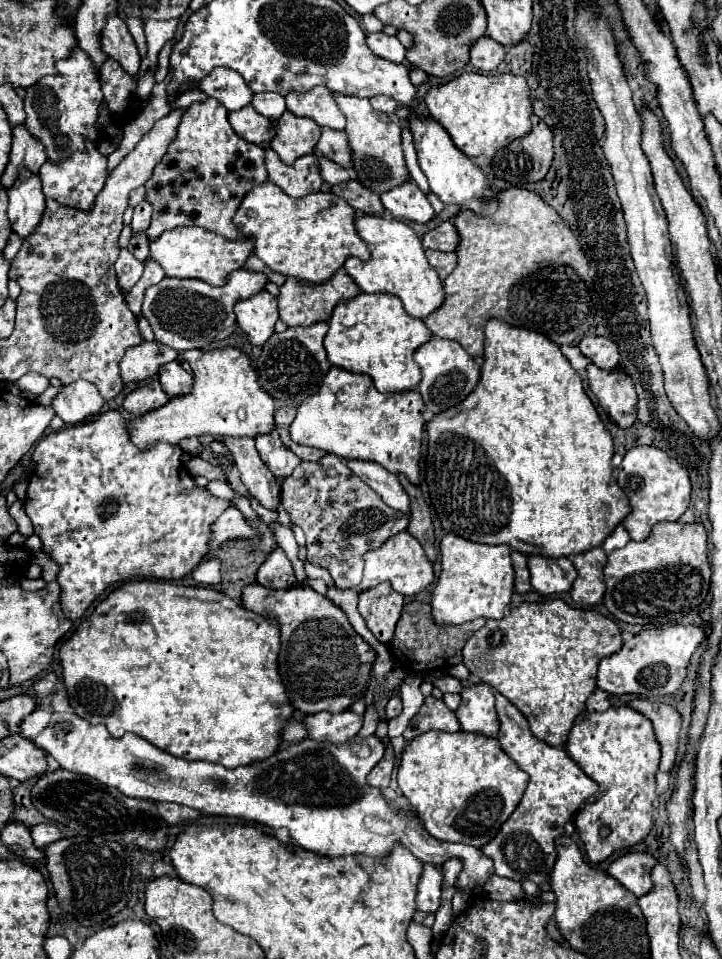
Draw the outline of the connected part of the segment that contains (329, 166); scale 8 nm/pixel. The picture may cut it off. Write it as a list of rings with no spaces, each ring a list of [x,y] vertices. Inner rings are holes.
[[[316,156],[316,162],[318,162],[318,168],[320,168],[322,178],[324,178],[328,184],[338,184],[338,182],[350,180],[346,168],[342,168],[340,164],[334,164],[334,162],[328,160],[326,156]]]

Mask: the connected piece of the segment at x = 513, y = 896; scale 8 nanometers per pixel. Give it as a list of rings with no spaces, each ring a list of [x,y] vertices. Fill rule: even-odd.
[[[496,874],[490,878],[490,882],[484,884],[484,895],[492,900],[506,900],[506,902],[526,898],[524,890],[520,888],[520,882],[506,880],[506,878],[500,878]]]

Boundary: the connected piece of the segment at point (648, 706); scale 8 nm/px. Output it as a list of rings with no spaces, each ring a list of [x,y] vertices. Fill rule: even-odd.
[[[630,700],[630,702],[626,702],[626,706],[638,710],[652,722],[654,736],[656,736],[656,740],[660,744],[660,752],[662,752],[660,770],[670,772],[674,768],[678,734],[680,734],[680,726],[682,726],[680,714],[668,704],[658,704],[658,702],[650,702],[650,700]]]

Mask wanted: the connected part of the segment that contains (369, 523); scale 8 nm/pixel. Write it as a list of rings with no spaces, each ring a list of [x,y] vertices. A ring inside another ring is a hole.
[[[326,454],[318,462],[300,462],[282,484],[282,506],[306,534],[308,562],[326,568],[338,588],[356,588],[362,582],[364,552],[378,548],[408,526],[404,512],[386,506],[334,454]]]

